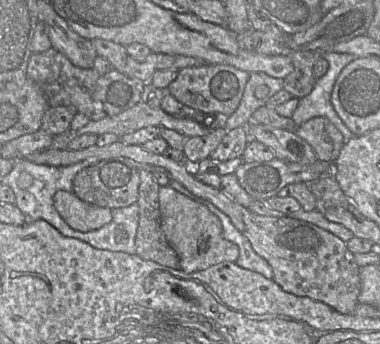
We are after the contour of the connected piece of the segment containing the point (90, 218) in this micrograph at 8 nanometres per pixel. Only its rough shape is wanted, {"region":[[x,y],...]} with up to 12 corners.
{"region":[[58,190],[59,215],[74,230],[96,230],[112,220],[111,209]]}

